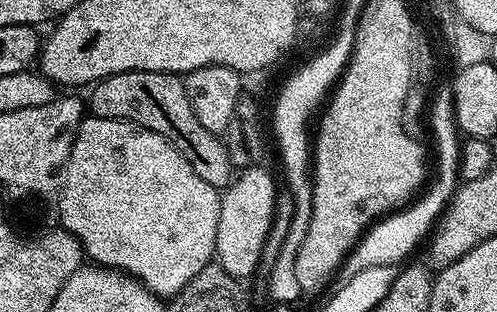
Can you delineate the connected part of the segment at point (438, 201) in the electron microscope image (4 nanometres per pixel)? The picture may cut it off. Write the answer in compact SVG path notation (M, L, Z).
M440 92L439 98L440 103L435 110L435 122L432 126L432 128L438 129L437 137L441 142L441 146L437 149L439 173L436 174L435 181L431 184L431 189L427 193L424 191L418 199L408 203L402 210L392 211L390 214L374 221L364 231L359 238L358 244L352 248L351 253L347 255L347 259L343 261L337 273L340 281L344 282L354 278L361 270L366 270L369 267L385 266L386 264L395 266L399 264L398 260L404 259L403 261L406 261L408 259L406 256L418 246L419 239L423 235L426 237L436 227L439 217L443 215L443 209L447 207L457 187L457 184L451 180L451 164L459 164L461 136L455 123L454 103L443 92Z

